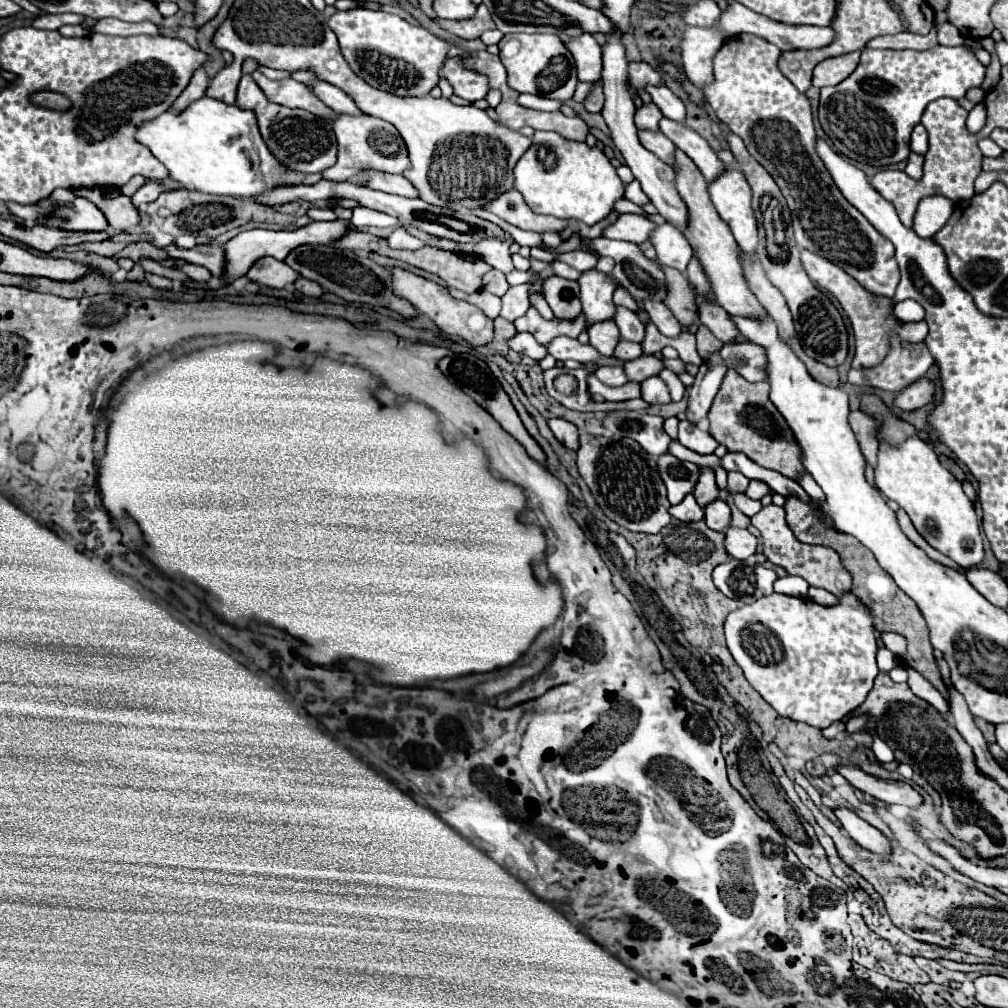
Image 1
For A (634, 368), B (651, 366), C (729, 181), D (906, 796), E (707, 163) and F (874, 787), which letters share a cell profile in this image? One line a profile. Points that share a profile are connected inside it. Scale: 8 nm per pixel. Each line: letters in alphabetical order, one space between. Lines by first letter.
A B
C
D F
E

